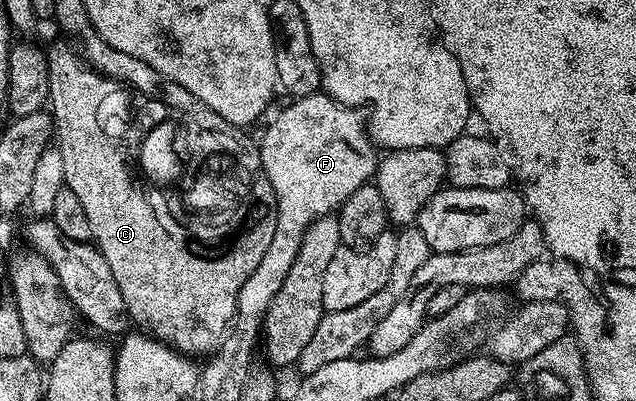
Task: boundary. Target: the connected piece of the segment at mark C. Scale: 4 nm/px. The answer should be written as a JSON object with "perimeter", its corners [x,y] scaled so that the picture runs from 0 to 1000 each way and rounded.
{"perimeter":[[[85,107],[72,127],[75,157],[75,222],[79,224],[77,284],[85,302],[83,344],[94,392],[101,401],[101,464],[119,481],[132,534],[138,541],[138,561],[145,571],[145,603],[154,628],[170,651],[170,671],[176,671],[176,691],[182,691],[182,711],[189,711],[190,738],[200,761],[203,803],[228,833],[277,868],[283,883],[300,890],[329,890],[355,838],[362,803],[371,781],[371,741],[377,731],[384,701],[396,691],[403,661],[415,643],[421,611],[428,611],[428,591],[434,584],[434,481],[421,449],[410,451],[401,469],[407,519],[399,529],[401,549],[396,581],[382,589],[374,613],[362,626],[349,651],[324,656],[308,651],[292,626],[292,606],[286,606],[286,576],[280,566],[242,566],[239,521],[220,491],[214,461],[226,454],[217,421],[214,382],[225,364],[223,344],[230,327],[248,317],[264,289],[264,269],[250,247],[234,237],[222,237],[206,227],[195,207],[184,207],[149,177],[121,125],[116,127],[104,107]]]}

